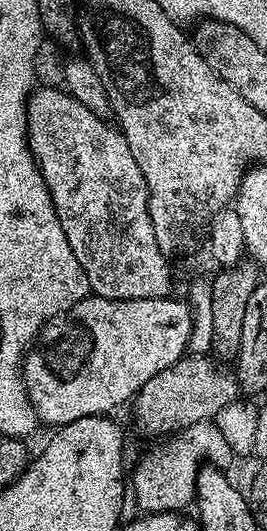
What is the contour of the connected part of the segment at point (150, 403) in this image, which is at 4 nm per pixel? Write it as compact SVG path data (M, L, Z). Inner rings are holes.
M184 356L177 364L165 368L165 372L157 372L149 384L145 384L133 399L135 406L135 422L147 434L174 435L178 431L183 431L187 427L197 424L199 421L212 421L223 408L233 405L240 397L239 379L234 373L231 374L218 361L207 356Z

